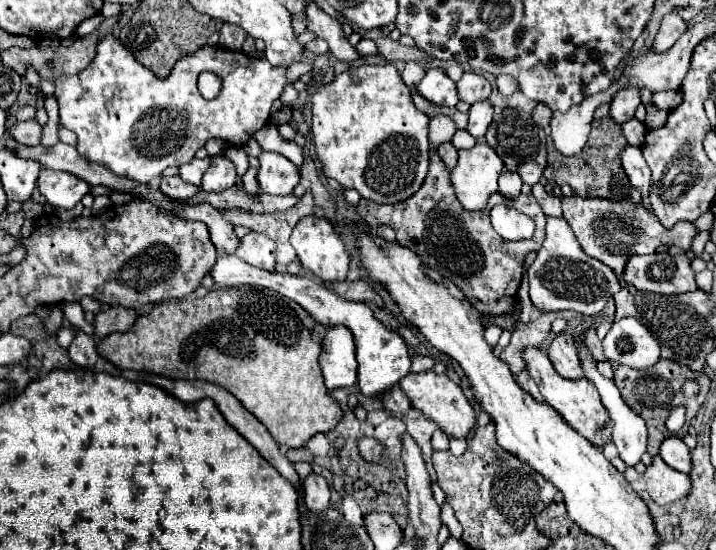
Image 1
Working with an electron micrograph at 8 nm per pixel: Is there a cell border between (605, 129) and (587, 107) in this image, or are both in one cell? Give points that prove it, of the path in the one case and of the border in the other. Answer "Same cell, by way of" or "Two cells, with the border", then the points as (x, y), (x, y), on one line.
Two cells, with the border (550, 137), (555, 148), (562, 155), (574, 156), (575, 154), (580, 154), (588, 142), (594, 119)

